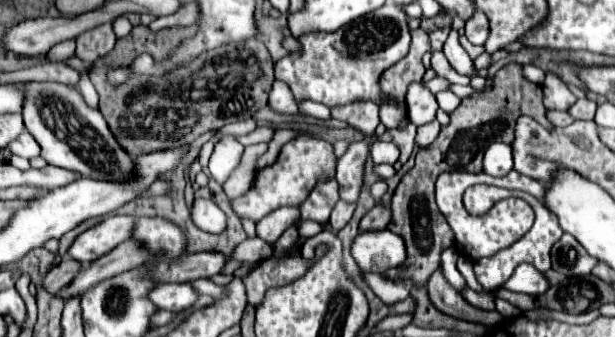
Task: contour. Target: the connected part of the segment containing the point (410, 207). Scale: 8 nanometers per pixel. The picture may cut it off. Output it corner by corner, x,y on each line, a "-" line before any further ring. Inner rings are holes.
506,64
492,78
494,86
476,92
468,98
462,98
460,106
450,114
450,124
440,130
438,138
430,144
430,148
420,150
416,154
416,166
402,178
394,196
392,196
392,220
388,230
402,236
406,242
406,266
392,268
386,272
392,280
412,278
414,284
426,284
430,274
438,268
438,260
444,248
454,246
454,232
450,230
444,214
438,210
434,200
434,184
442,172
464,170
464,172
480,172
482,170
482,154
488,146
488,140
500,140
512,144
514,140
514,124
518,116
526,114
538,120
542,126
552,128
546,120
546,108
542,104
542,88
538,84
528,82
522,76
522,64

